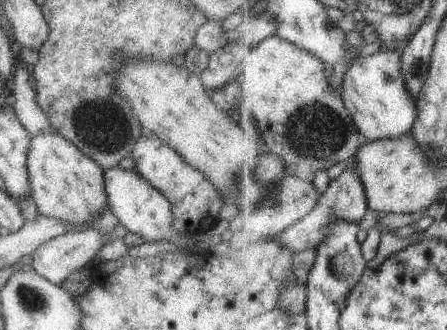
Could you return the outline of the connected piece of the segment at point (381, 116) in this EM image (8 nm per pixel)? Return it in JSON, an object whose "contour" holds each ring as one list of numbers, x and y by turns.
{"contour":[[406,45,393,51,376,50,371,55,357,57,345,73,342,96,347,111,356,121,359,133,369,142,395,139,410,133,417,119,417,100,407,89,403,75,403,51]]}

